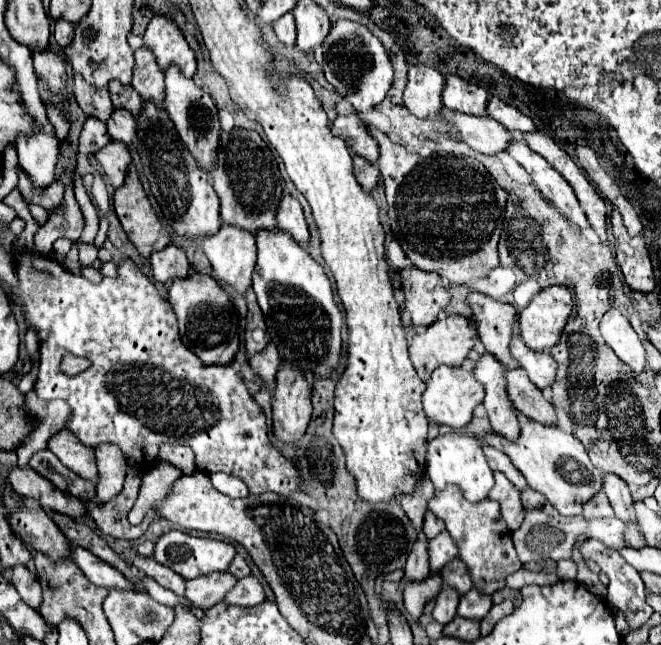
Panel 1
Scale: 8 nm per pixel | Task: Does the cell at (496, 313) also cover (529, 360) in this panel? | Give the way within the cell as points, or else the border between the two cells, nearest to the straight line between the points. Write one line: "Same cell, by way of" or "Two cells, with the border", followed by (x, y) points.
Two cells, with the border (515, 335), (510, 344), (510, 352), (512, 358), (516, 359), (517, 363), (520, 363), (521, 369)

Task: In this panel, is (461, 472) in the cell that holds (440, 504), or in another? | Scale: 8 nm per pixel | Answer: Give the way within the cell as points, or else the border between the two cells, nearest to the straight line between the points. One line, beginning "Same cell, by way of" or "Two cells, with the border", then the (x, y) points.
Two cells, with the border (436, 490), (443, 490), (447, 485), (457, 485), (464, 493), (465, 499), (471, 500), (473, 503), (478, 503), (480, 500), (488, 497)

